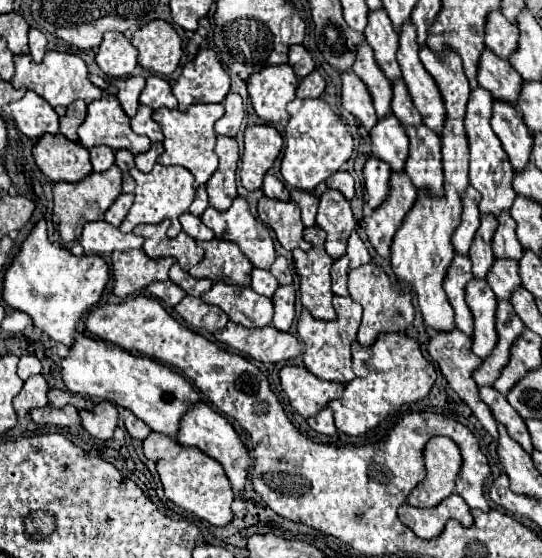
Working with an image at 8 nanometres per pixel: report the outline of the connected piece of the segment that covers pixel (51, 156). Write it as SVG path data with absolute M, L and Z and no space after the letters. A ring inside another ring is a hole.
M64 135L40 137L32 149L32 155L40 171L54 183L76 183L92 173L88 149L66 139Z

